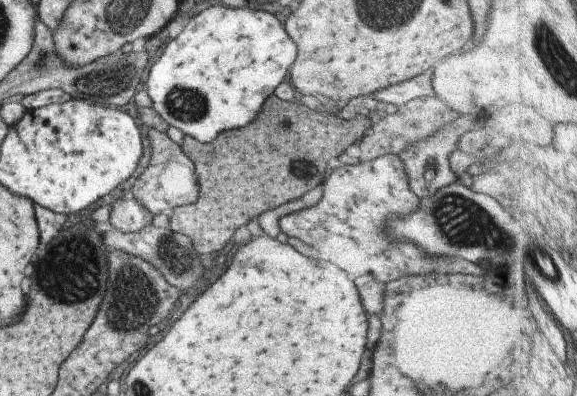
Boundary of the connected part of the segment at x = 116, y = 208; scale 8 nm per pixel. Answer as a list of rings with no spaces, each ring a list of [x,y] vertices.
[[[125,194],[112,205],[109,223],[120,231],[140,231],[144,225],[152,223],[154,217],[148,209],[144,209],[136,197]]]

